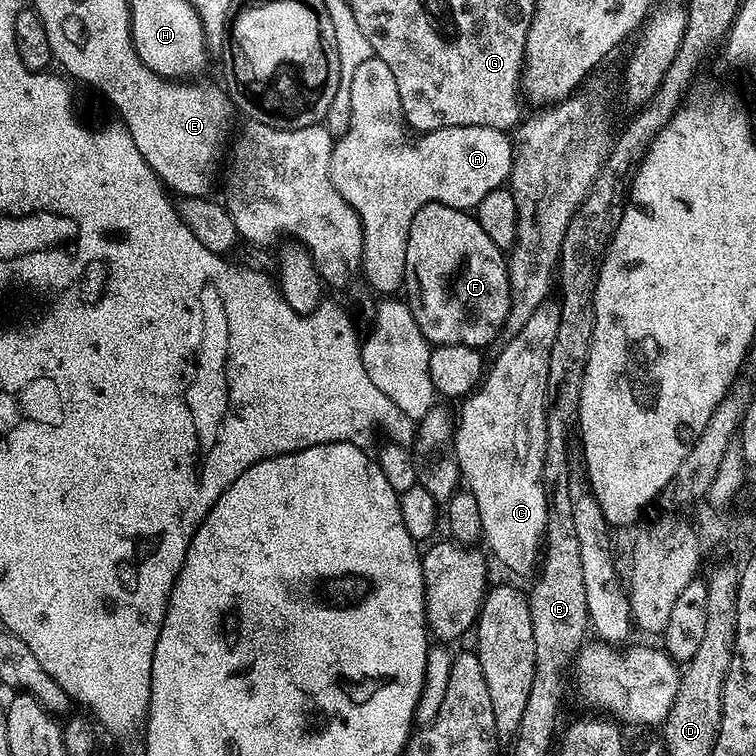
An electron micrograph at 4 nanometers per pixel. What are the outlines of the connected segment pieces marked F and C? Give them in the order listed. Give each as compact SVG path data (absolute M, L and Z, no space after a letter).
M427 204L418 210L418 214L414 214L414 218L410 222L410 234L406 242L406 270L404 271L402 288L405 293L408 291L406 303L409 310L414 314L414 322L418 322L418 330L422 330L422 334L427 338L429 345L432 346L453 344L454 346L470 346L471 348L484 350L487 349L487 344L490 343L500 331L505 331L508 323L512 294L510 292L508 261L505 253L498 246L494 246L494 242L490 242L490 238L486 235L486 230L482 230L482 226L478 226L475 215L473 215L471 211L463 208L451 208L445 204Z
M555 303L538 306L538 310L534 310L534 314L530 314L530 318L526 318L526 322L511 333L512 337L505 342L496 361L493 364L491 361L482 383L459 405L460 421L455 421L451 441L463 483L478 501L478 514L482 514L483 543L488 543L487 551L492 551L497 562L516 576L531 577L542 560L548 513L542 486L542 462L546 454L544 391L546 374L550 370L550 346L554 346L554 338L558 334L559 313Z

